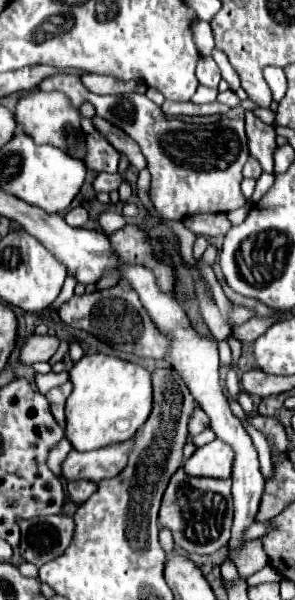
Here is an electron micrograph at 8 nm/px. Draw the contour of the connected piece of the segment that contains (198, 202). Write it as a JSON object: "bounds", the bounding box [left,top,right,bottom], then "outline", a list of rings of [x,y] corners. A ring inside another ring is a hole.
{"bounds":[40,74,248,220],"outline":[[[58,74],[54,78],[44,80],[40,84],[40,90],[62,92],[68,96],[72,106],[76,106],[76,108],[80,108],[80,104],[84,100],[92,102],[96,108],[96,114],[100,114],[102,118],[106,118],[114,126],[122,128],[130,138],[134,138],[140,144],[142,154],[146,156],[146,162],[148,162],[148,170],[152,174],[150,190],[148,190],[150,202],[152,202],[154,210],[162,216],[162,220],[184,220],[186,216],[202,214],[202,212],[230,212],[230,210],[246,204],[246,198],[240,190],[242,166],[248,160],[248,140],[246,140],[242,118],[236,120],[236,118],[224,116],[224,134],[222,134],[220,124],[208,124],[208,126],[186,124],[182,120],[174,120],[174,118],[164,116],[162,110],[152,100],[148,100],[144,94],[118,94],[118,96],[92,94],[82,86],[78,76],[70,76],[70,74]]]}

